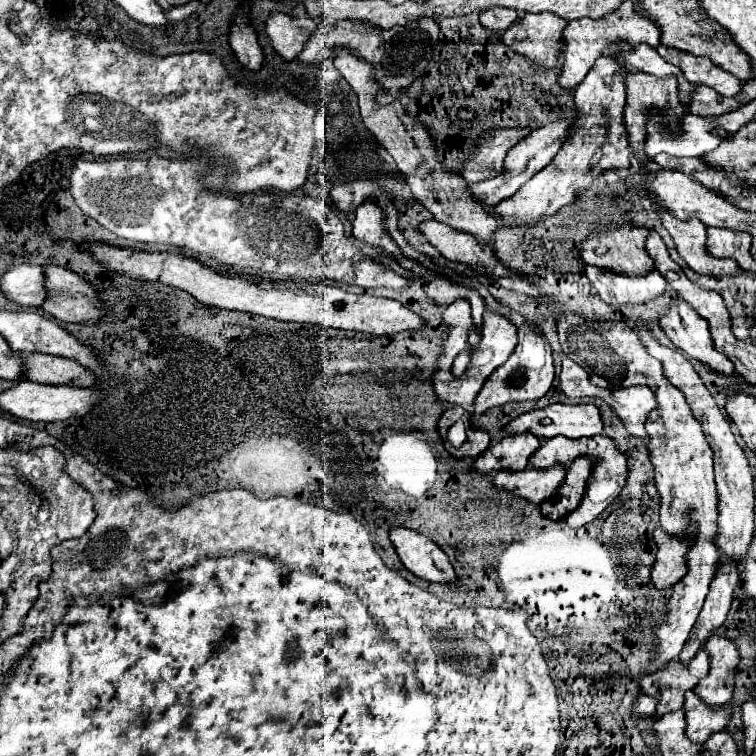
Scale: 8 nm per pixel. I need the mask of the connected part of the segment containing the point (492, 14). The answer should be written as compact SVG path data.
M489 8L487 12L483 12L479 16L483 28L487 28L489 34L493 36L501 36L503 32L507 32L507 28L511 28L513 20L521 20L519 12L509 10L509 8Z

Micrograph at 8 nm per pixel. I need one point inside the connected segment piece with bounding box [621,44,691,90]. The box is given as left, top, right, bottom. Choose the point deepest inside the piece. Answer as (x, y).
(643, 58)

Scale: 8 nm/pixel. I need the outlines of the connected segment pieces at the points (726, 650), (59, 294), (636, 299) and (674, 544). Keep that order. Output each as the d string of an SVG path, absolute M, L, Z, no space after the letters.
M711 634L705 650L711 654L711 670L693 692L711 706L727 704L733 696L735 674L741 660L735 658L735 642L725 634Z
M43 266L47 298L41 304L43 312L61 322L85 322L91 324L101 316L101 300L93 286L81 280L75 272Z
M585 266L585 274L591 280L591 284L597 288L599 296L609 306L637 306L645 304L649 300L655 300L657 296L665 294L665 278L659 272L649 272L649 276L617 276L615 272Z
M659 528L653 534L653 540L659 546L657 560L651 570L653 586L657 590L669 590L675 582L679 582L687 574L685 552L689 548L689 540L677 540L673 536L665 536Z

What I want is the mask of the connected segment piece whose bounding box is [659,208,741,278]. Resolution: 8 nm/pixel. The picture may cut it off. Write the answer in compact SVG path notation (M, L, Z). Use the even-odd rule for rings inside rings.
M659 210L659 218L663 226L671 234L679 256L687 262L687 266L705 276L737 276L741 272L735 260L721 260L707 252L707 228L697 218L689 222L681 222L671 216L667 210Z

